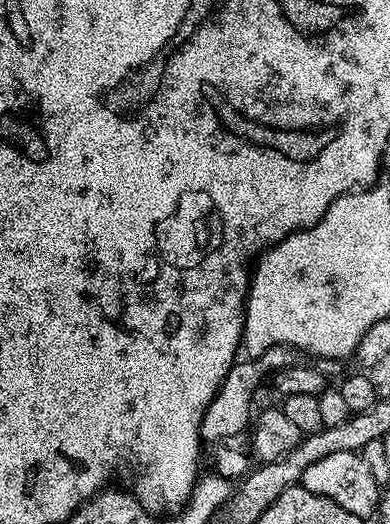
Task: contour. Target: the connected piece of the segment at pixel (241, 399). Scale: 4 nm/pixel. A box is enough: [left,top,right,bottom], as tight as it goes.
[202,361,263,480]

